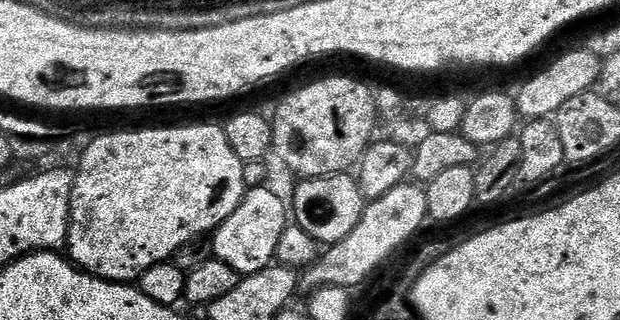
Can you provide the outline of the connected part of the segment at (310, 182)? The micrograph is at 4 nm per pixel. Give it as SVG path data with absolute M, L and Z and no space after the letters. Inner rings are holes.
M349 172L333 173L327 177L308 177L299 180L294 192L292 221L293 224L304 227L304 231L308 231L308 235L312 235L312 239L316 239L319 246L329 247L340 243L340 239L346 238L355 229L356 223L360 223L360 215L364 215L367 204L357 176L351 175Z

